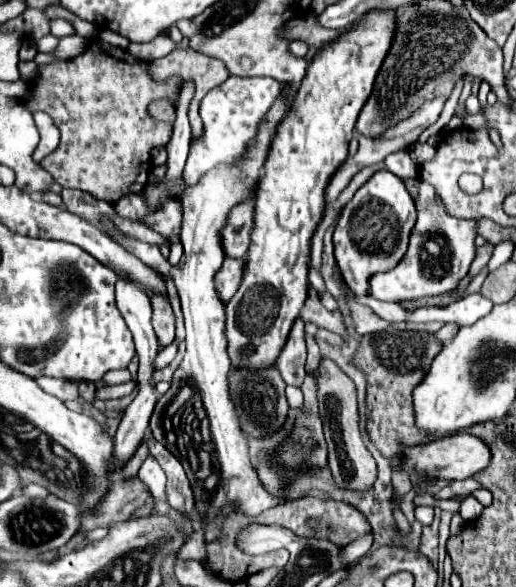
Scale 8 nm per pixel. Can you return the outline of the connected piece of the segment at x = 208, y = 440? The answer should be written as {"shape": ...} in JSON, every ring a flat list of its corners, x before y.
{"shape":[[282,89,282,97,278,103,270,107,270,115,266,115,266,127,258,133,258,147,250,151,242,163,230,163,226,167,214,167,208,171,194,187,188,187,180,197,184,205,184,221,180,241,184,245,184,255,176,267,164,261,158,247,148,243,138,243,138,239,128,237,114,229,108,217,100,217,100,225,106,233,116,239,126,251,136,255,142,263,156,269,164,277,172,277,178,297,182,301,184,321,186,321,186,355,182,365,174,373,170,389,156,401,156,409,150,419,150,429,154,439,158,439,184,467,194,499,198,517,206,519,206,541,214,541,222,535,224,519,218,517,218,511,226,503,240,503,240,511,246,515,260,515,268,507,276,507,278,499,274,499,258,481,248,457,246,437,240,429,234,403,228,393,228,373,230,373,230,357,226,353,226,335,224,335,224,305,214,291,214,275,226,253,222,253,222,227,226,225,228,213,242,201,254,199,256,181,260,179,260,169,266,159,266,147,270,147,270,135,274,135,278,121,284,117,288,89]]}

